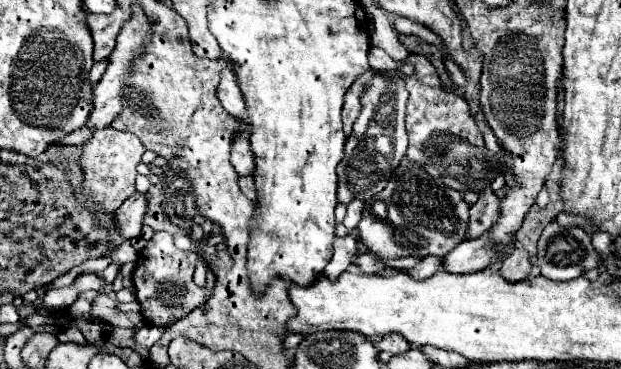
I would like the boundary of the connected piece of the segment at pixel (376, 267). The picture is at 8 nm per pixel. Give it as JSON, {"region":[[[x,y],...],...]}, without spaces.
{"region":[[[357,253],[353,261],[357,267],[361,267],[359,271],[363,273],[383,273],[383,261],[375,261],[371,253]]]}

